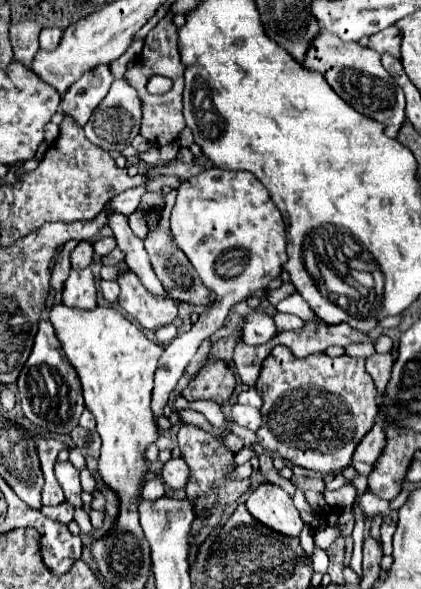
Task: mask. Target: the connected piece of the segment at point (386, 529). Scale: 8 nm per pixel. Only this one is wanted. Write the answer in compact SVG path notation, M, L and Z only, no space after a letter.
M385 516L383 518L383 524L381 524L381 545L382 551L385 554L391 554L393 552L393 546L391 546L391 540L393 540L393 532L395 532L397 523L393 522L391 518Z

